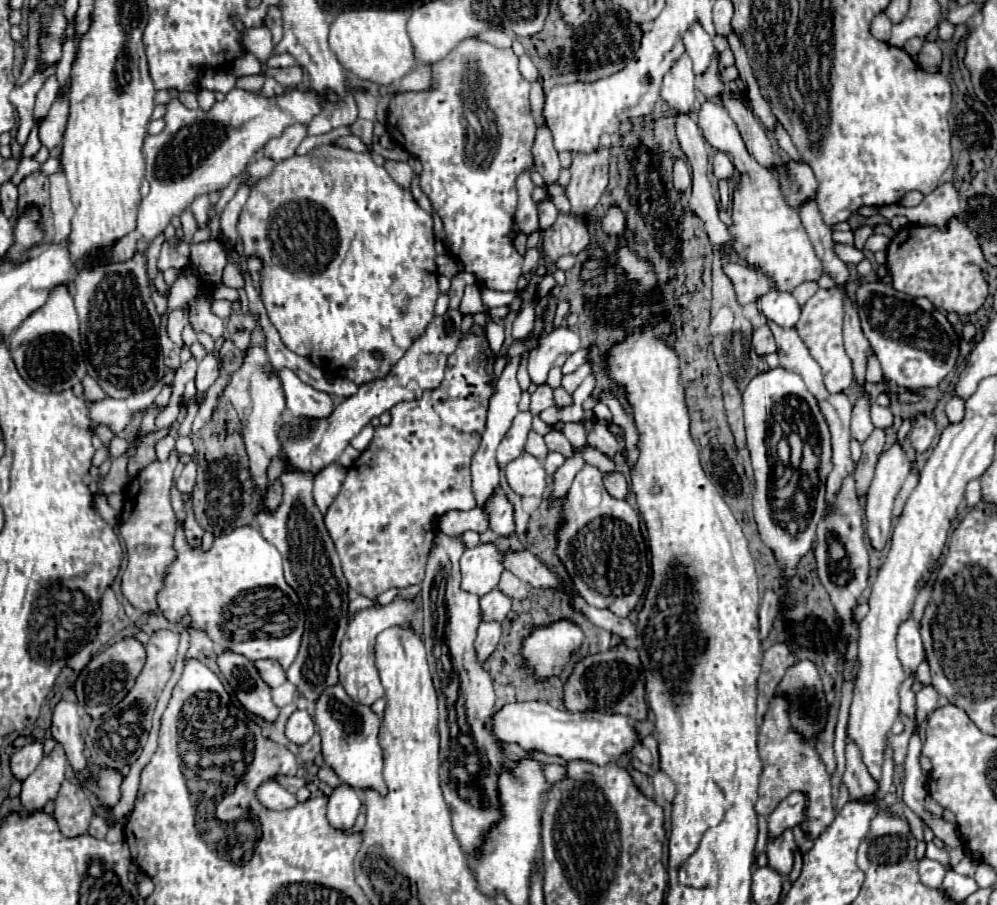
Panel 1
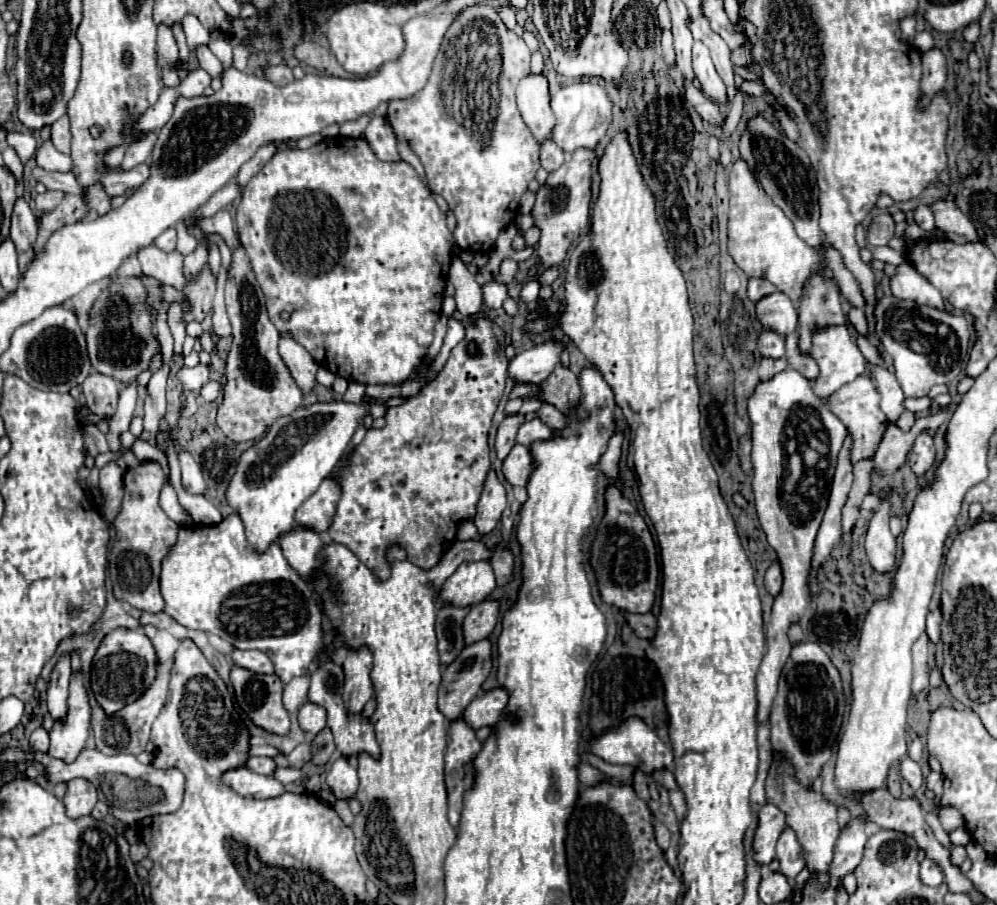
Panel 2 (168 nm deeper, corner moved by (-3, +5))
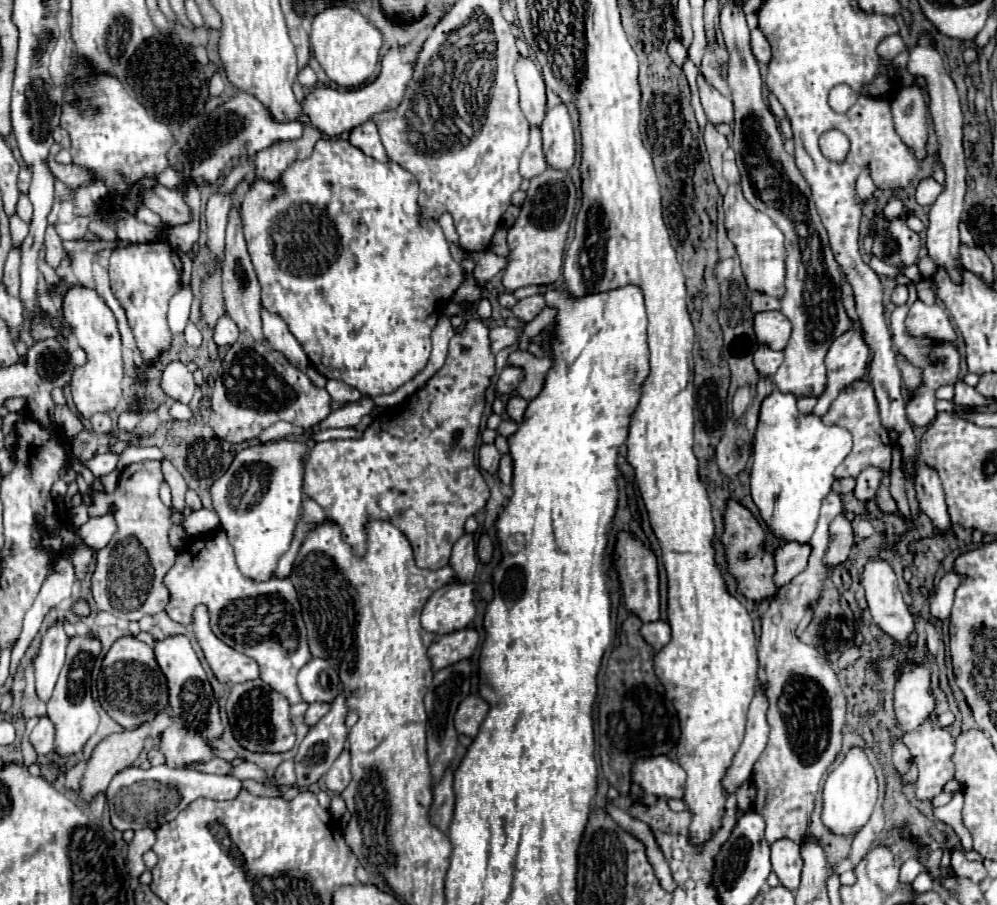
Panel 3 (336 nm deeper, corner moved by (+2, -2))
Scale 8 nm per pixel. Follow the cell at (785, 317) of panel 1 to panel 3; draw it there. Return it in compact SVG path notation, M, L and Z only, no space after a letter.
M758 312L754 316L754 332L758 344L784 350L790 338L790 322L782 312Z

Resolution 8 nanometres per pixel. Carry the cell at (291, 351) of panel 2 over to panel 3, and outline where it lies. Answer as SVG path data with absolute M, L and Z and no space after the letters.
M264 306L260 310L262 314L262 328L264 328L264 336L268 338L268 342L272 344L274 350L282 352L292 366L306 370L308 368L308 356L304 354L302 346L298 344L298 340L292 336L292 332L288 330L288 324L282 320L282 316L268 312Z

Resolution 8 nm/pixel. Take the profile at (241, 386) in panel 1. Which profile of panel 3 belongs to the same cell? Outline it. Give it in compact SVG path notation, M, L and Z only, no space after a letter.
M176 400L168 402L168 412L170 412L170 416L172 416L174 420L190 420L190 418L192 418L192 410L190 410L186 404L176 402Z

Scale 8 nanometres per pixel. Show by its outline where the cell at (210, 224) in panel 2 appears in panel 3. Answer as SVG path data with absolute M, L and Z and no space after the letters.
M162 184L152 190L142 190L144 206L148 206L154 214L158 214L166 224L180 226L190 222L190 208L184 204L182 196L176 190L168 190Z

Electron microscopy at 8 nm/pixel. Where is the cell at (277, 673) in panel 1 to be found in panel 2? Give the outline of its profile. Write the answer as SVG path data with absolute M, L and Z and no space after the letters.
M233 649L231 657L233 657L235 665L245 667L245 669L249 669L253 673L273 673L275 671L271 659L263 651L239 651L239 649Z

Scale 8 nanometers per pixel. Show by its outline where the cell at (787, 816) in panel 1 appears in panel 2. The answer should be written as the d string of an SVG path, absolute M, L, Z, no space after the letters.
M765 803L759 809L759 825L755 831L753 839L753 849L755 849L755 861L765 865L775 857L775 845L783 829L787 827L783 811L771 803Z

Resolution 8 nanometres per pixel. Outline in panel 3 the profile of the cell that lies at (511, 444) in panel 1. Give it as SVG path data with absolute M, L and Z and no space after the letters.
M484 444L478 452L478 458L480 458L480 468L490 472L490 474L496 474L498 472L498 462L500 462L500 452L496 450L494 444Z

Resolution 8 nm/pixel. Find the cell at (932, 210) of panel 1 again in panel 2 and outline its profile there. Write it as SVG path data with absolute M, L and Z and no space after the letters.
M937 199L931 203L931 211L935 215L935 227L943 229L945 237L955 243L969 243L979 241L973 223L961 213L955 201Z

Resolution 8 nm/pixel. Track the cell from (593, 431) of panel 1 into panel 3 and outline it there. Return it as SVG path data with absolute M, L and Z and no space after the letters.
M512 350L510 356L508 356L508 364L516 366L516 368L522 368L524 376L522 376L522 384L518 386L518 394L524 398L524 400L532 400L538 396L542 384L544 384L544 378L546 378L546 372L552 368L552 360L550 356L534 356L530 354L528 350Z

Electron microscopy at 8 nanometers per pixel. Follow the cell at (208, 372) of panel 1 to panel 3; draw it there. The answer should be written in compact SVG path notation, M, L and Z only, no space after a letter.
M174 360L170 362L166 368L164 368L164 376L162 376L162 390L178 400L178 402L184 402L188 404L192 400L192 394L196 390L196 384L194 384L194 376L192 372L186 368L184 362L180 360Z

